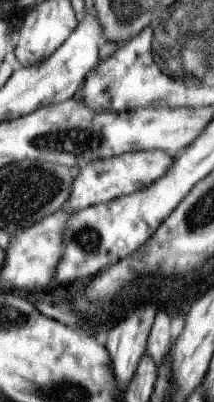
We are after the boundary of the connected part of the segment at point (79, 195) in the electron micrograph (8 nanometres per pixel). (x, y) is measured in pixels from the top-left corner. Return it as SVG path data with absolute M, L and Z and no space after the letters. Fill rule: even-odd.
M163 150L134 151L88 162L78 170L63 208L76 212L87 206L105 203L150 186L171 166L173 158Z

